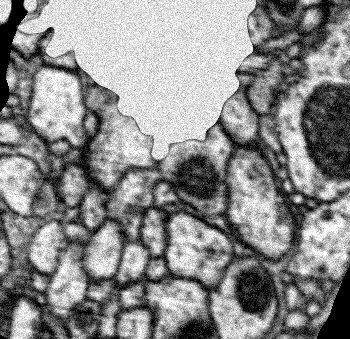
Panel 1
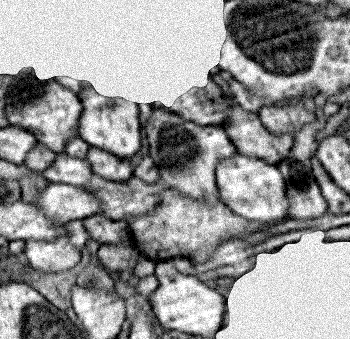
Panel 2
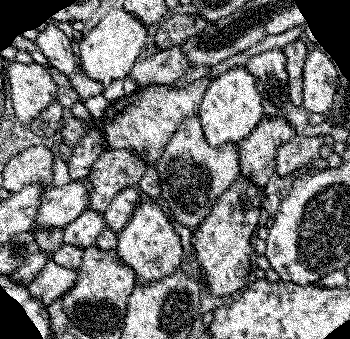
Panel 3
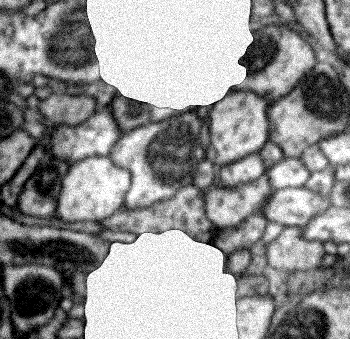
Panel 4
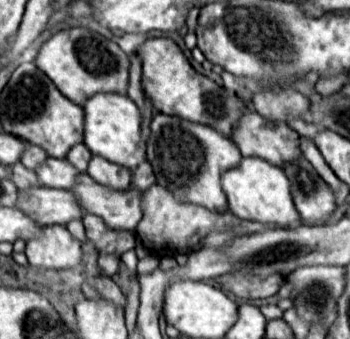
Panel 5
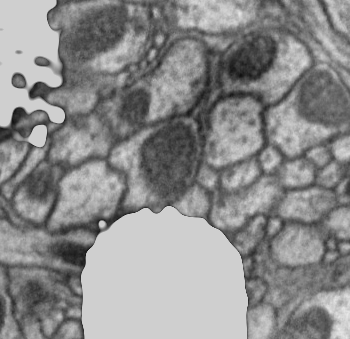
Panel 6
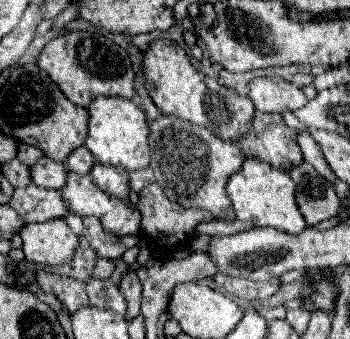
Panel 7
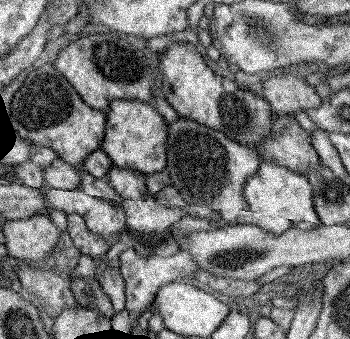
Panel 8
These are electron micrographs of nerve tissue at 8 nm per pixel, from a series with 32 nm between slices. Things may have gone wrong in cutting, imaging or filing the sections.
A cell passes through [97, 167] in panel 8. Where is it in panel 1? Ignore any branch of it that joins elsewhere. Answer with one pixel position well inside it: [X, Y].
[155, 268]

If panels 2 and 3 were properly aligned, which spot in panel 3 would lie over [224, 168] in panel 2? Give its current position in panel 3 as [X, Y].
[218, 143]

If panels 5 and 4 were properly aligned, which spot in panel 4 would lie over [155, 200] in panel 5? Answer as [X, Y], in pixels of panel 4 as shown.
[194, 200]

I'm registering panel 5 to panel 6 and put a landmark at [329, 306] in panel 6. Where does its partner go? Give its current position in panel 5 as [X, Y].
[20, 306]

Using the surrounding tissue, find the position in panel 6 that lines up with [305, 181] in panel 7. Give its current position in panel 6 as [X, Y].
[44, 181]

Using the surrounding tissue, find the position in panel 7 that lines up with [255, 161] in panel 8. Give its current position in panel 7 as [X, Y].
[239, 159]

